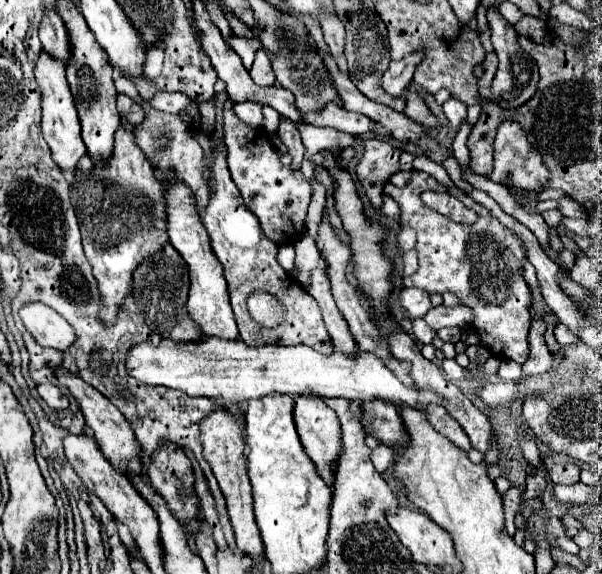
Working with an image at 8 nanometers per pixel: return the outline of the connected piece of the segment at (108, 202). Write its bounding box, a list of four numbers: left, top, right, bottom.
[69,122,169,326]

